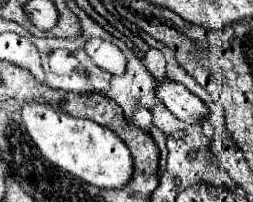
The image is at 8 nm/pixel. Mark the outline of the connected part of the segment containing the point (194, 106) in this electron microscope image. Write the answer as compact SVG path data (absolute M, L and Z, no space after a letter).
M165 76L163 80L155 80L155 90L157 90L157 96L163 100L163 104L179 120L193 124L199 118L207 118L207 110L203 102L197 96L193 96L183 84L173 82L171 78Z

